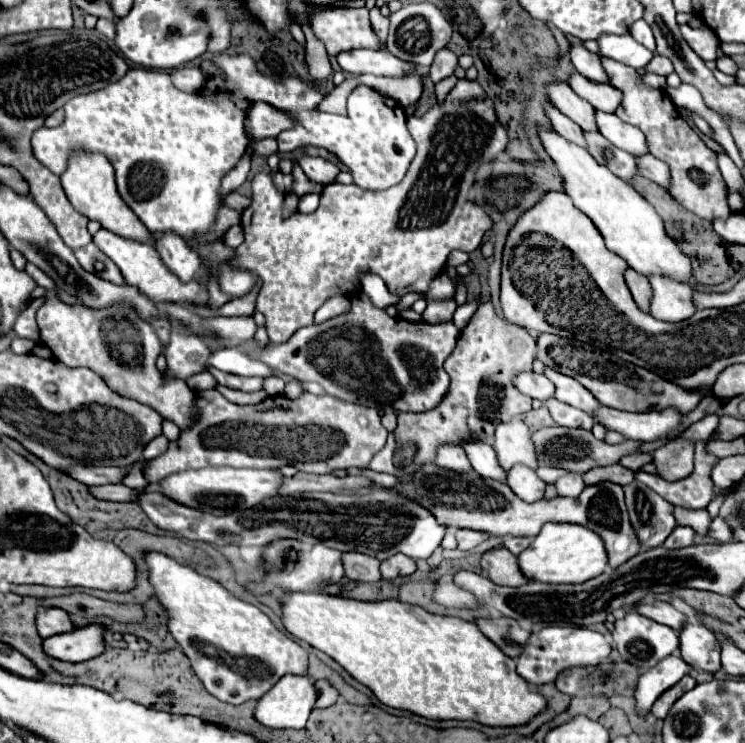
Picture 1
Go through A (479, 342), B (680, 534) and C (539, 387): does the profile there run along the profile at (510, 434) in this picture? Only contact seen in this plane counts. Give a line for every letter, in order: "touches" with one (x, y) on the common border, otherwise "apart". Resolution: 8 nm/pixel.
A: touches (499, 422)
B: apart
C: apart

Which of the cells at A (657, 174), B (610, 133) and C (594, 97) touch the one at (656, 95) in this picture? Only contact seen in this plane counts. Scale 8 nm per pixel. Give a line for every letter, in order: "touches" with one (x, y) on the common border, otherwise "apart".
A: touches (665, 163)
B: touches (634, 126)
C: touches (620, 92)

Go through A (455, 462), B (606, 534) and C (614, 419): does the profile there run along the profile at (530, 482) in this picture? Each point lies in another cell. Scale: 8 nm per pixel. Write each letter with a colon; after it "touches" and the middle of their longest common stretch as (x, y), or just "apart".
A: apart
B: touches (519, 496)
C: apart

